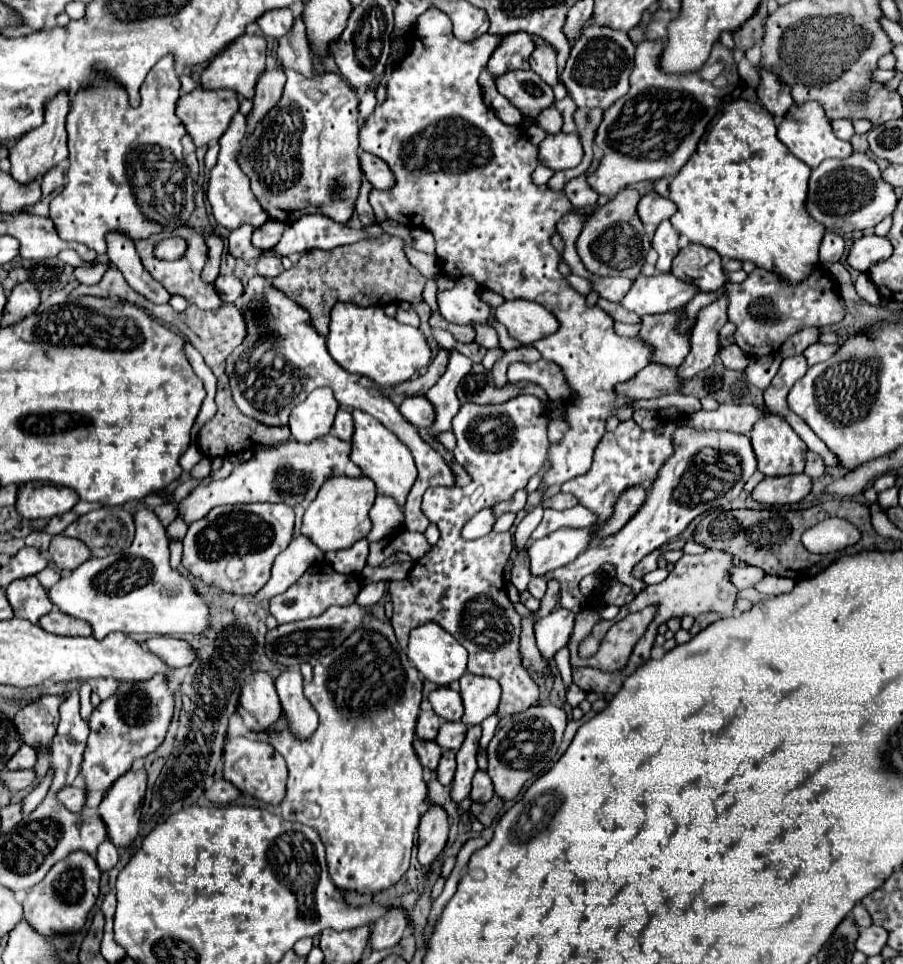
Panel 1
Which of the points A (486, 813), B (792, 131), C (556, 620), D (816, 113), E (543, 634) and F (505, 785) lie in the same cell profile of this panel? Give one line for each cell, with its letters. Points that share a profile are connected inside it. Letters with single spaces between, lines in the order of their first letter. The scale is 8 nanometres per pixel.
A
B D
C E
F

